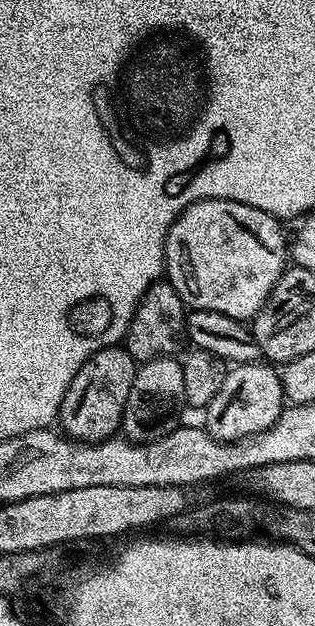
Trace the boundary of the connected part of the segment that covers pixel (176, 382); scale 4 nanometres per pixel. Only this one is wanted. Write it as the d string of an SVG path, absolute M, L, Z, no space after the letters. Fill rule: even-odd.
M178 356L154 357L136 368L133 387L129 387L129 399L125 399L125 411L121 433L126 440L142 443L156 441L177 428L175 416L185 405L185 375Z

